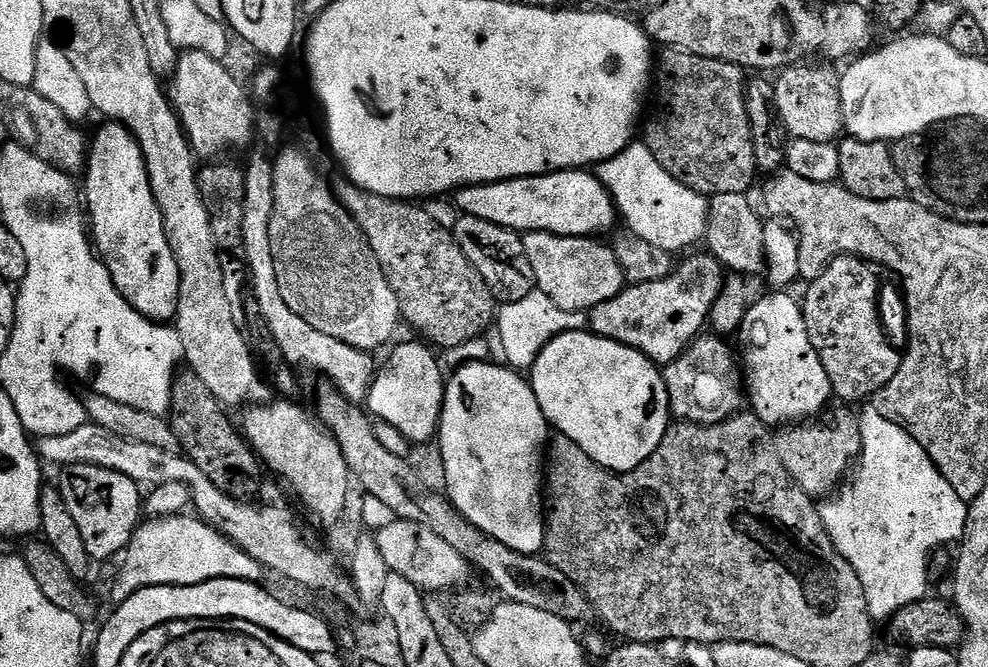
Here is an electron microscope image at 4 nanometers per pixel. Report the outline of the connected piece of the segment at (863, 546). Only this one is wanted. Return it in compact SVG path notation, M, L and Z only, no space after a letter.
M865 407L865 412L859 413L860 429L862 430L862 450L860 451L860 458L855 465L854 471L850 478L845 479L844 483L840 485L838 491L827 497L819 505L820 517L826 526L828 536L834 542L834 546L842 554L842 558L846 558L846 562L850 562L850 566L854 566L854 570L858 574L858 578L862 582L862 590L866 590L866 606L870 610L873 621L884 622L891 621L892 615L898 610L902 610L902 606L910 606L910 602L918 602L925 599L929 595L930 585L927 580L927 564L933 551L948 546L948 543L957 543L964 537L966 522L968 521L968 505L969 503L960 498L955 493L954 488L950 486L950 482L933 478L928 480L928 472L930 474L936 472L936 467L931 458L926 454L926 450L922 450L922 446L914 438L910 438L910 434L906 434L906 430L902 430L902 426L898 426L894 422L890 422L890 418L882 418L882 414L878 414L875 408Z

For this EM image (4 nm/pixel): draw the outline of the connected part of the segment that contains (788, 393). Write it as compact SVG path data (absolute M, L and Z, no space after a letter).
M776 290L772 296L764 296L760 301L749 303L744 324L740 327L739 351L742 353L742 376L746 381L746 400L751 411L756 413L763 424L769 426L787 426L797 422L813 419L829 407L833 399L830 378L822 358L810 346L810 334L806 334L804 310L799 299L796 300L784 290Z

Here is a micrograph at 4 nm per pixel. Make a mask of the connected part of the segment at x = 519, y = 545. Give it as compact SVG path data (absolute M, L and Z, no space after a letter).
M488 360L462 364L455 369L456 373L447 377L444 386L444 405L440 407L440 423L438 437L440 436L440 460L444 463L444 484L448 487L446 496L453 507L457 508L478 530L482 530L490 538L510 546L510 550L518 550L527 556L537 555L544 547L544 521L546 519L546 500L542 489L546 484L546 476L542 469L546 464L546 445L550 439L550 425L548 419L542 414L542 406L538 406L538 398L534 394L531 383L519 371L502 365L493 364Z

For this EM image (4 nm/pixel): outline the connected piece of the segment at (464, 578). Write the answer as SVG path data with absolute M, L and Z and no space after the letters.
M396 518L390 522L390 526L377 531L375 538L388 571L402 574L402 578L410 578L417 590L423 590L428 594L440 594L443 588L455 590L469 583L470 565L466 558L462 558L458 550L453 550L445 539L418 522Z

